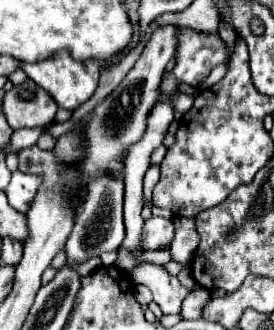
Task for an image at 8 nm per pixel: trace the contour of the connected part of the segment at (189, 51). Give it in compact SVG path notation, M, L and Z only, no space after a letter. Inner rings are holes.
M178 27L176 65L168 77L164 77L164 93L174 93L180 81L190 85L202 83L210 71L224 63L228 57L228 45L218 33L202 33L192 27Z

